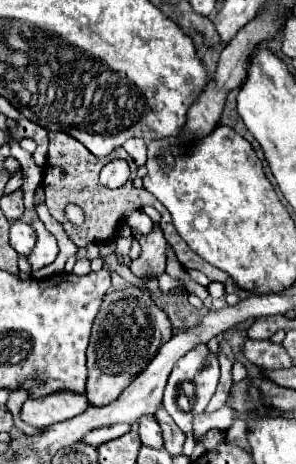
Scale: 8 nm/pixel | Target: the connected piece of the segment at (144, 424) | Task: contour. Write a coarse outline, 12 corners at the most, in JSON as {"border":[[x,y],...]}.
{"border":[[139,416],[139,436],[151,448],[163,448],[155,416]]}

